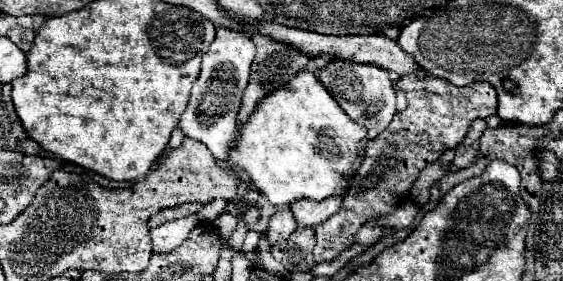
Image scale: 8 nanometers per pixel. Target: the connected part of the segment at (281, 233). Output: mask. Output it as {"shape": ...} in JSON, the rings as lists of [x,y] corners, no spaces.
{"shape":[[[289,209],[277,211],[277,213],[271,217],[269,229],[267,229],[269,245],[275,245],[277,241],[287,239],[287,237],[295,231],[295,227],[297,227],[297,223],[293,223],[293,215],[289,215]]]}

